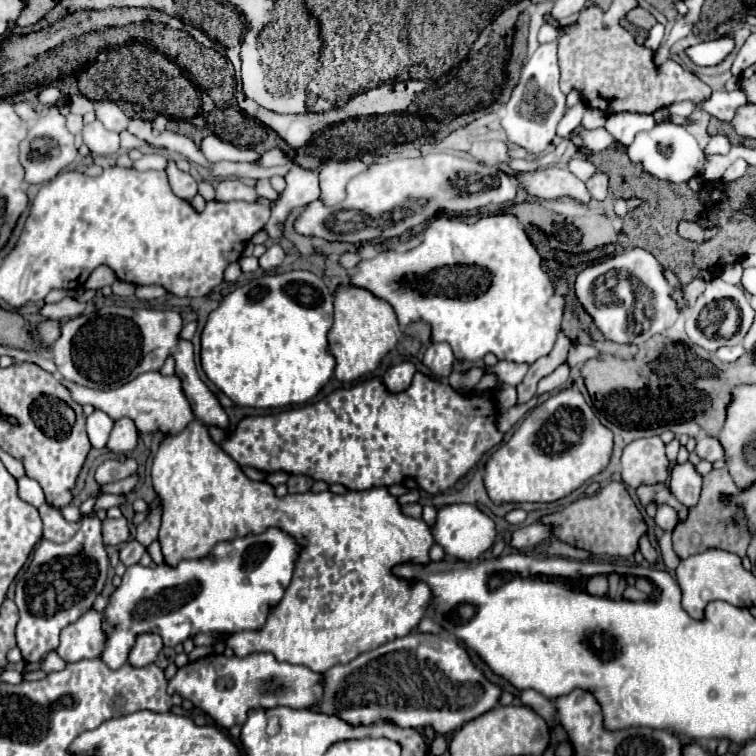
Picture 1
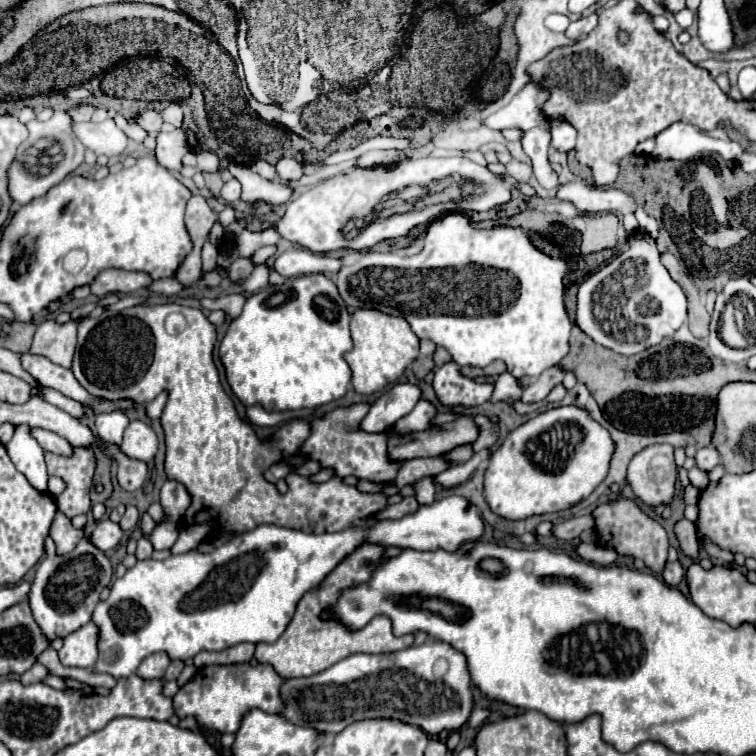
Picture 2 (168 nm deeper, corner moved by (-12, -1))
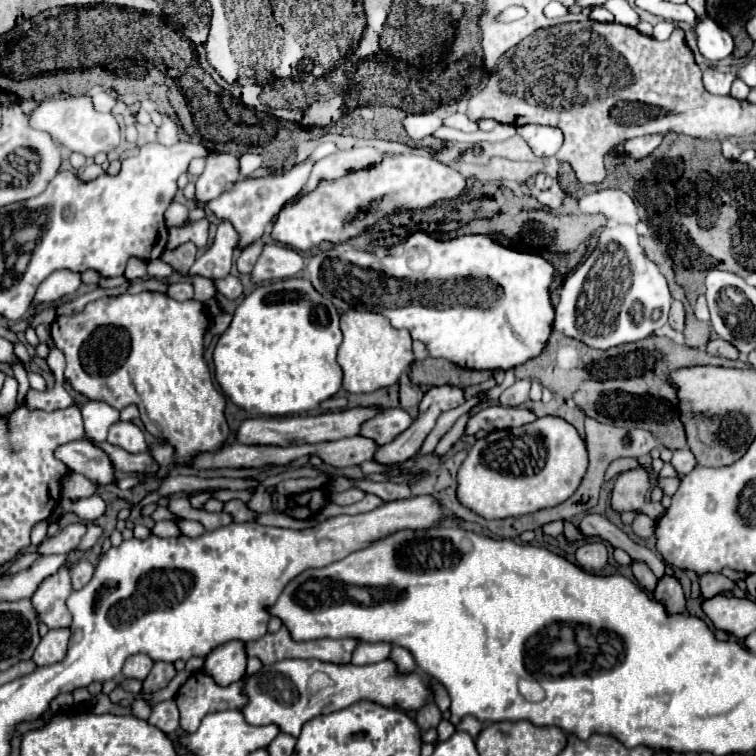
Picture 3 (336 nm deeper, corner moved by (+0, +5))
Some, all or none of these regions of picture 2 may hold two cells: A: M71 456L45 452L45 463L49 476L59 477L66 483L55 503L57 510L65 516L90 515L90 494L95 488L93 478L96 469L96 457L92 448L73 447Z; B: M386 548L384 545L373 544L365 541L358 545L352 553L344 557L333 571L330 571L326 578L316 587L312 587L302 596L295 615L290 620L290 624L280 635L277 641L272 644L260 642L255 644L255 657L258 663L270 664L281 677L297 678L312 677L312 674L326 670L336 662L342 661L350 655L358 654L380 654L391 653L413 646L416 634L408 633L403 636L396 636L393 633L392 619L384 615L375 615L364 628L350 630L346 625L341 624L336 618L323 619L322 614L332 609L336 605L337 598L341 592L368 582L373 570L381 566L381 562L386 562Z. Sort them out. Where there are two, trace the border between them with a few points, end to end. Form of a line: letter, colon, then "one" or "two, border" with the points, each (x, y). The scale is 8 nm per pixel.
A: one
B: one

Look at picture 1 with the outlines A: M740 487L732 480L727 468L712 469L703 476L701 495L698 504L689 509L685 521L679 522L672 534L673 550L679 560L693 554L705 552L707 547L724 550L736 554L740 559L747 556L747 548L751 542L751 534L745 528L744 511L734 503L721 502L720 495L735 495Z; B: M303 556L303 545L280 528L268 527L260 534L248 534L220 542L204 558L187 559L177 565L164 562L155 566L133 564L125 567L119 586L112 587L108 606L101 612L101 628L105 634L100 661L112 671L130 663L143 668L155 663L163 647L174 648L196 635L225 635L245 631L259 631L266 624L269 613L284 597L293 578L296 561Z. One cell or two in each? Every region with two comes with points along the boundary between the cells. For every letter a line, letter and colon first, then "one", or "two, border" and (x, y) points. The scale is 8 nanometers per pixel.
A: one
B: two, border (163, 646), (157, 634), (141, 634), (135, 640), (128, 653), (127, 662)

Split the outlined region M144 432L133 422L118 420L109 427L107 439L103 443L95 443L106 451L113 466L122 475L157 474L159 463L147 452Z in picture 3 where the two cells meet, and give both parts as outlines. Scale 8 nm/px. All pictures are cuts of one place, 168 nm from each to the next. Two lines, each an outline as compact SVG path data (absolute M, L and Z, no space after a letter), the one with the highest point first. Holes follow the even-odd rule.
M118 420L109 427L106 441L128 453L147 452L144 432L133 422Z
M107 441L95 443L95 445L108 453L113 466L122 475L157 474L158 470L160 470L159 463L156 462L156 459L149 452L128 453L128 451L120 449L120 447L115 447L115 445L111 445Z

